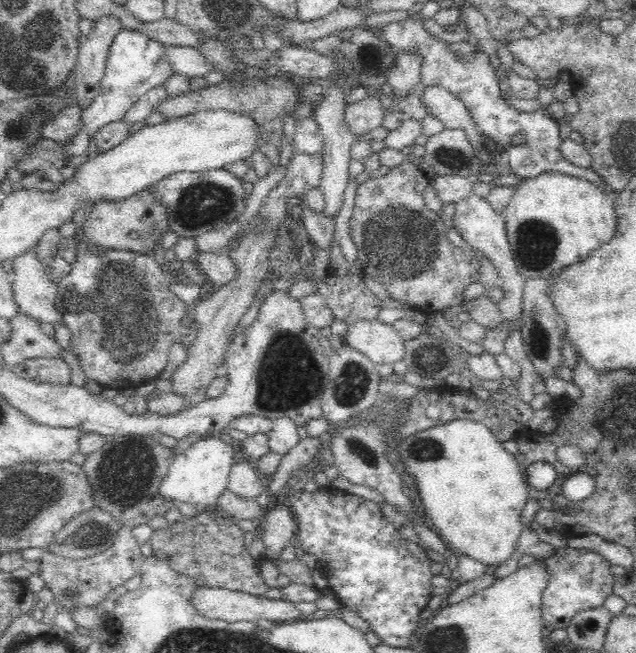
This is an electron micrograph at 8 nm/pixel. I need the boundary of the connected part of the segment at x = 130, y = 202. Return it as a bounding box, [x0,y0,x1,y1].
[84,187,170,255]

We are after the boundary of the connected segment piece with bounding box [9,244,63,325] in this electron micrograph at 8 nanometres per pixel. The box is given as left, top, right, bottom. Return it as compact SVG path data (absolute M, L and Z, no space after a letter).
M38 245L33 247L11 262L13 269L9 277L18 312L40 323L63 324L61 314L55 307L57 283L50 279L50 272L39 260Z

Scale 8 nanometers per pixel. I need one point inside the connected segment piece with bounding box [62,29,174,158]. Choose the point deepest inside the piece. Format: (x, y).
(136, 64)

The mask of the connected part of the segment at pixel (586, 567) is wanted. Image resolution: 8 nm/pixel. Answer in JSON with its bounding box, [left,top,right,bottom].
[541,547,616,632]

